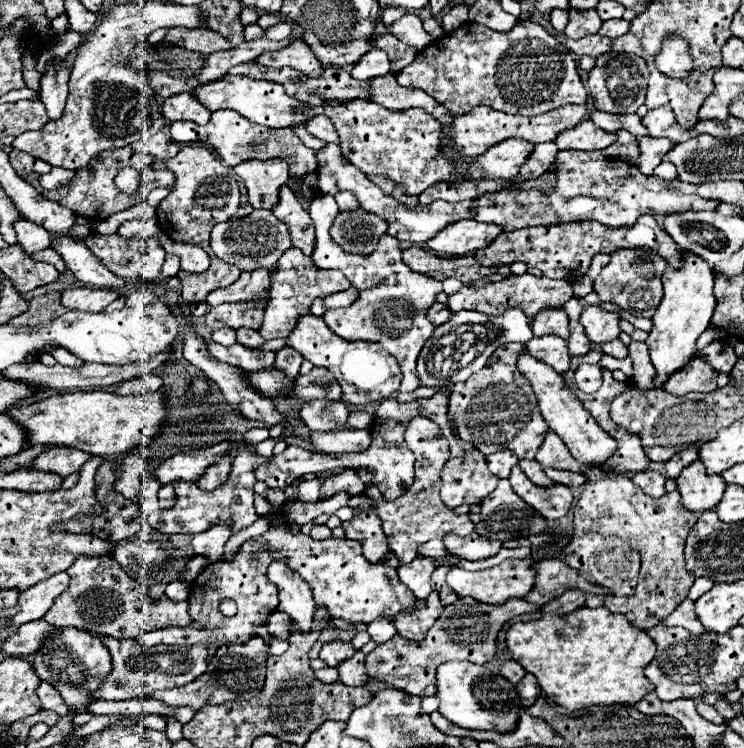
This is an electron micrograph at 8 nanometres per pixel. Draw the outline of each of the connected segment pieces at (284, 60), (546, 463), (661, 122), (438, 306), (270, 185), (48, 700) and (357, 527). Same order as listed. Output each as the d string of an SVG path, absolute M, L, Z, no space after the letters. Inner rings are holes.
M294 39L288 47L280 51L266 51L258 55L256 63L266 67L292 67L310 77L318 77L322 73L322 63L314 57L310 47L302 39Z
M548 431L544 445L540 445L536 453L536 461L542 467L554 467L554 469L568 469L568 471L580 471L586 473L590 467L588 465L578 465L578 461L570 455L569 449L564 445L564 441L558 439L556 433Z
M656 107L650 109L642 117L642 125L648 129L650 137L668 137L674 145L684 143L690 137L694 137L694 129L682 129L672 113L670 107Z
M434 303L434 305L428 309L428 319L430 319L434 325L442 325L442 323L446 323L450 317L452 317L452 311L450 311L444 303Z
M242 161L234 173L244 181L254 209L272 209L278 203L278 189L290 177L286 161Z
M40 683L38 689L36 689L36 695L42 703L42 709L50 709L50 711L56 711L60 717L64 717L68 713L68 707L64 705L60 693L50 685L50 683Z
M360 509L360 513L354 515L350 521L344 521L342 527L348 539L362 543L364 557L370 563L378 563L384 557L384 553L390 551L380 527L380 519L372 509Z

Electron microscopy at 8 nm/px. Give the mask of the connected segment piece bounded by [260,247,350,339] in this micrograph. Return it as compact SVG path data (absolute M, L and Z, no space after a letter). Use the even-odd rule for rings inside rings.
M292 247L288 249L276 267L276 273L271 279L271 288L269 292L268 307L264 313L264 323L260 327L260 335L264 339L276 339L276 337L286 337L300 315L304 315L310 309L310 301L314 297L326 297L334 291L344 291L350 287L350 281L344 277L342 271L336 271L332 275L332 271L328 269L318 269L310 257L302 255L300 249Z

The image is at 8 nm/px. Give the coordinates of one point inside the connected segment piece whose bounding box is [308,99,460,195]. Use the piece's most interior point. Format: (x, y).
(403, 146)

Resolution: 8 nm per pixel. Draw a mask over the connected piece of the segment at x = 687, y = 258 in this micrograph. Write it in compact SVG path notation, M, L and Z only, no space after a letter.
M682 251L684 261L680 269L672 269L672 265L666 267L662 275L664 283L664 297L652 317L652 331L646 341L652 357L652 365L656 367L656 387L662 387L664 381L678 369L682 369L694 355L696 355L696 339L700 333L704 333L710 325L710 317L716 307L716 299L712 293L714 287L714 275L710 265L696 257L694 253Z

